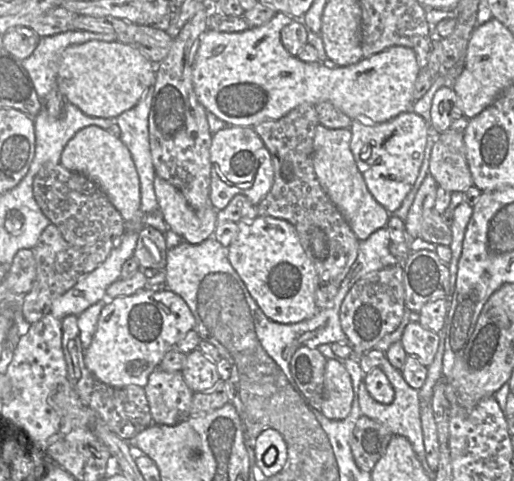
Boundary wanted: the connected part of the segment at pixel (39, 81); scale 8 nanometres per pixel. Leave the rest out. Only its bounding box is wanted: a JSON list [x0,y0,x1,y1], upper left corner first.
[22,30,117,99]

